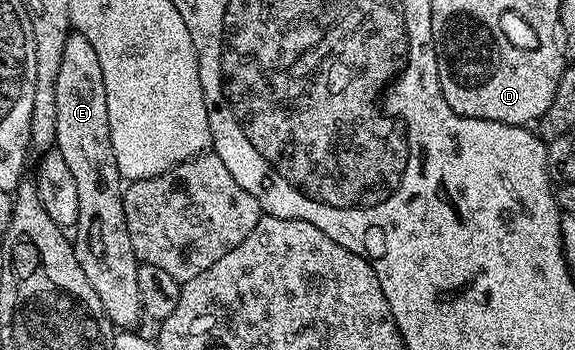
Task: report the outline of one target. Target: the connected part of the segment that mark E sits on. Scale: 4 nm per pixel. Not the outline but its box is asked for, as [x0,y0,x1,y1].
[56,32,144,331]

